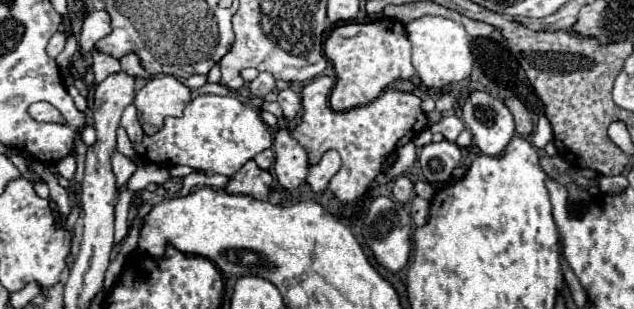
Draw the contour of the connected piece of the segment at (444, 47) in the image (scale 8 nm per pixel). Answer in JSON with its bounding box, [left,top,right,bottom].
[405,16,473,88]

